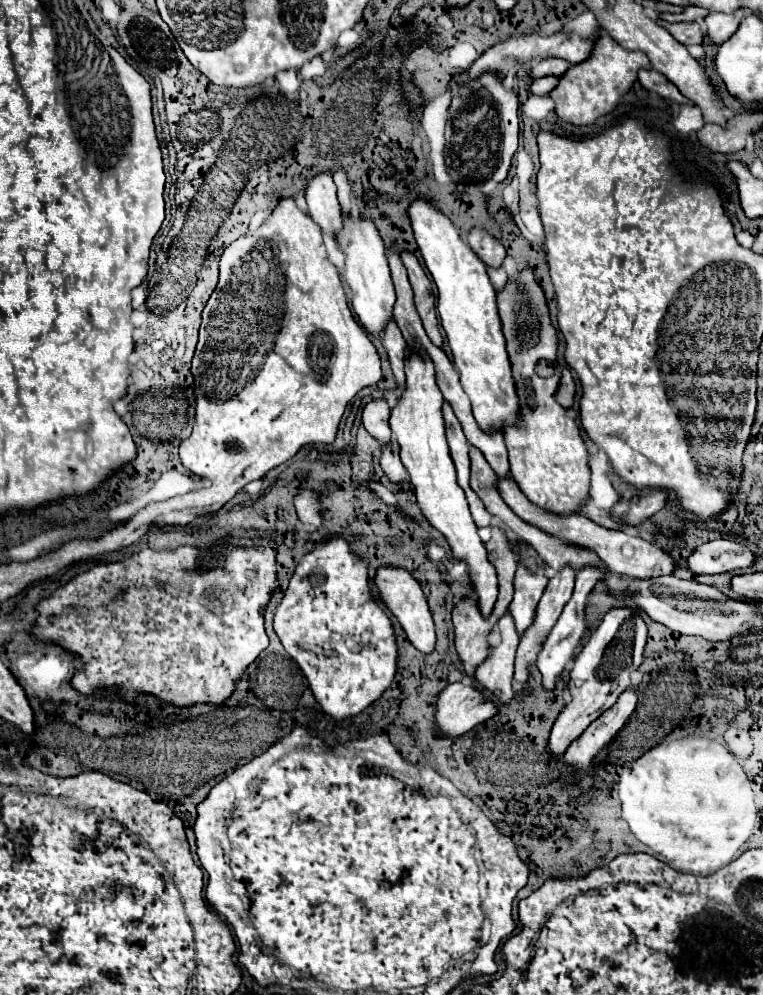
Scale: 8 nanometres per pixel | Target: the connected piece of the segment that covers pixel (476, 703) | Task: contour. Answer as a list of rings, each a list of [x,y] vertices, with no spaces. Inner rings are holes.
[[[454,682],[438,694],[434,708],[434,726],[440,736],[458,738],[494,714],[494,702],[486,700],[478,688],[472,684]]]

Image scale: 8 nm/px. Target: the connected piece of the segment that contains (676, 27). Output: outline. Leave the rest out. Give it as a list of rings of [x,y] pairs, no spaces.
[[[696,22],[688,24],[668,24],[668,32],[684,46],[702,44],[702,28]]]

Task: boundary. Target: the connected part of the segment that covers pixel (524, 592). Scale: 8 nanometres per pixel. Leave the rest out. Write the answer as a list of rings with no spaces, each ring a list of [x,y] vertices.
[[[544,564],[538,572],[528,572],[524,566],[518,566],[514,580],[514,600],[510,602],[508,612],[516,622],[518,634],[522,634],[534,620],[536,604],[548,584],[548,576],[544,574]]]

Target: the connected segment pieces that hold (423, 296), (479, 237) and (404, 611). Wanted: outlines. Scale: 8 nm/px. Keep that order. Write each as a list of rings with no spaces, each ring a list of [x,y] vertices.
[[[408,250],[400,252],[400,258],[408,270],[408,278],[414,290],[414,302],[416,302],[416,310],[422,318],[424,330],[428,332],[430,340],[442,348],[442,336],[438,332],[438,320],[436,320],[436,310],[434,310],[434,292],[432,292],[432,284],[428,280],[428,276],[424,274],[420,262],[416,260],[416,256]]]
[[[474,228],[468,232],[468,238],[466,238],[468,246],[476,252],[476,256],[490,268],[500,268],[504,264],[504,258],[506,258],[506,250],[504,246],[494,240],[486,230],[482,228]]]
[[[384,564],[376,570],[374,576],[374,584],[380,592],[382,602],[386,604],[386,608],[398,618],[400,626],[404,628],[408,640],[420,650],[420,652],[432,652],[434,650],[434,642],[436,642],[436,632],[434,632],[434,622],[432,622],[432,614],[428,610],[424,592],[420,588],[420,584],[414,580],[414,576],[410,572],[406,572],[406,568],[400,566],[392,566],[392,564]]]

